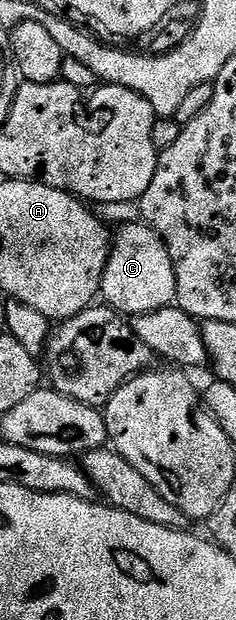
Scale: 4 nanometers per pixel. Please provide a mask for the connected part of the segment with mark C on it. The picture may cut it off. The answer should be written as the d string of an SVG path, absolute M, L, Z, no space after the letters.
M135 222L115 232L112 252L108 254L108 264L100 282L103 302L125 317L145 315L173 306L176 301L174 265L162 237L147 223Z

